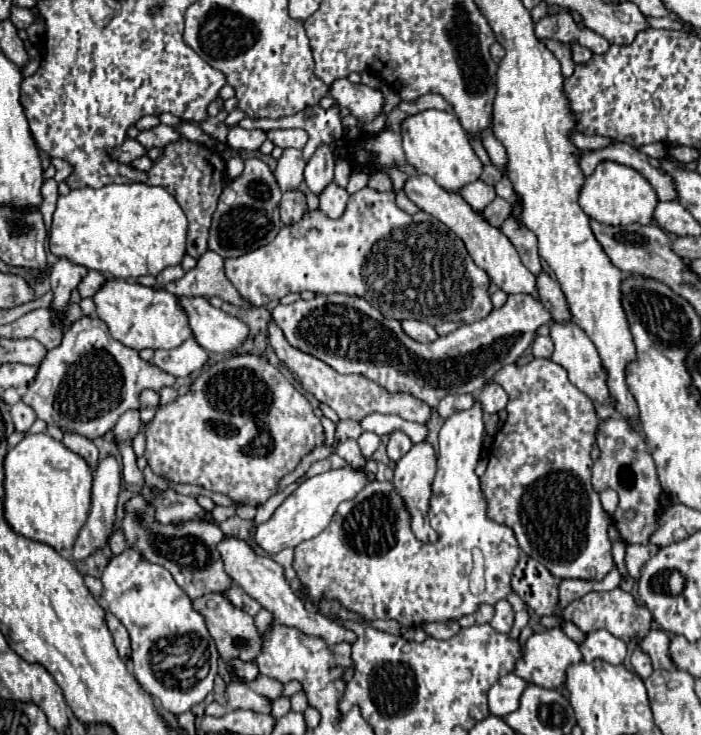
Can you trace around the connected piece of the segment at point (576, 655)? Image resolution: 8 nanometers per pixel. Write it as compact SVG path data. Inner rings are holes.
M555 627L555 629L547 629L543 633L535 633L527 639L527 643L523 647L523 657L517 661L515 673L533 685L557 689L565 683L567 667L573 663L579 663L581 659L583 659L583 655L579 651L579 645L575 641L571 641L559 627Z

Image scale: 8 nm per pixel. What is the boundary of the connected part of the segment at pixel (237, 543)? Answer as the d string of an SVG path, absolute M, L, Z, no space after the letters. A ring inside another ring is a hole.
M225 537L219 543L219 553L223 557L225 563L225 571L229 573L229 577L235 581L235 585L239 585L247 595L251 595L255 601L261 603L263 609L267 609L273 619L279 625L287 625L287 627L295 627L305 635L311 637L323 637L323 641L327 641L327 645L337 645L337 643L355 643L355 633L331 619L327 619L321 613L309 613L301 599L291 591L289 583L285 581L283 575L283 567L275 561L271 561L269 557L257 557L253 548L246 541L235 539L235 537Z

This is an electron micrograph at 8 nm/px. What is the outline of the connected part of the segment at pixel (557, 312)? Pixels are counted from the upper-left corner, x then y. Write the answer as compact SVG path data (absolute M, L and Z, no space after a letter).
M547 273L537 275L537 289L543 305L547 305L547 311L551 313L553 321L571 321L571 311L567 307L565 295L557 281L553 281Z

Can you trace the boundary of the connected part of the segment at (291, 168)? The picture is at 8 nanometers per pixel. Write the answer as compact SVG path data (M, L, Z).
M283 149L283 155L277 161L275 177L281 191L299 187L299 183L303 181L303 157L299 149Z

